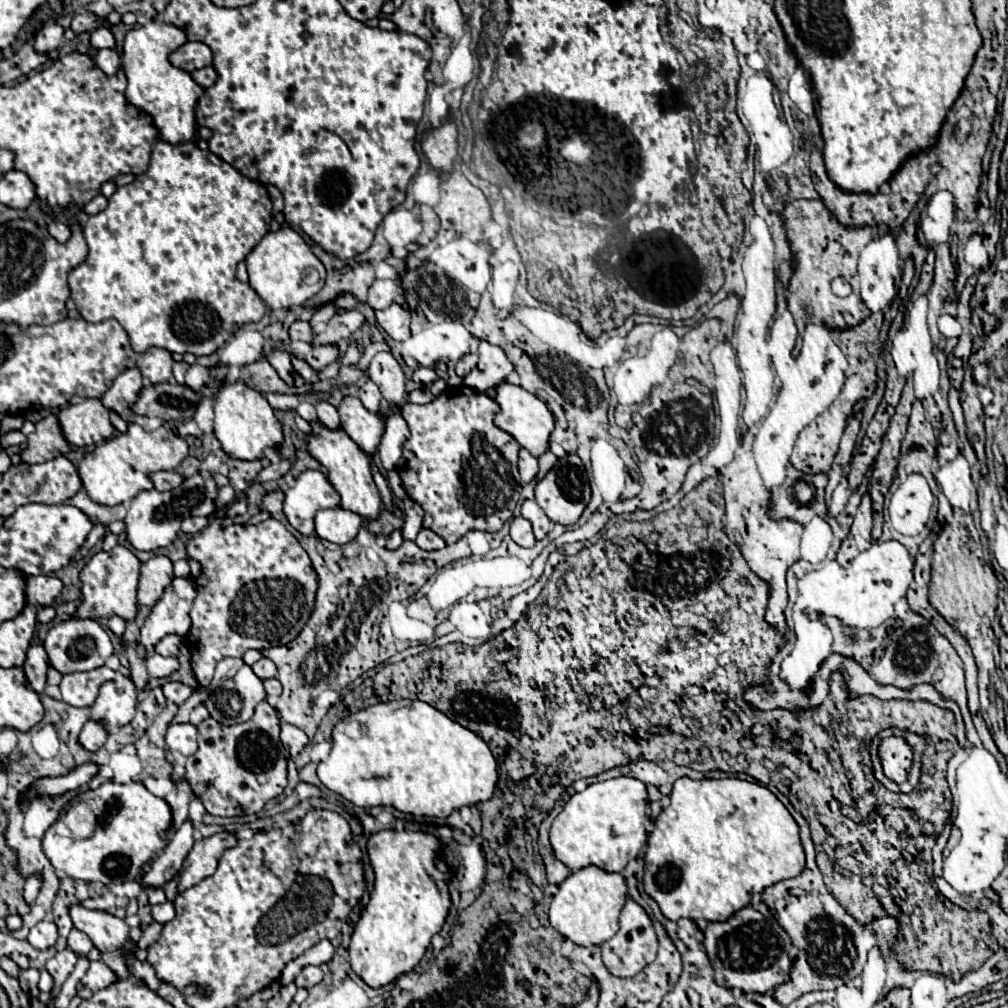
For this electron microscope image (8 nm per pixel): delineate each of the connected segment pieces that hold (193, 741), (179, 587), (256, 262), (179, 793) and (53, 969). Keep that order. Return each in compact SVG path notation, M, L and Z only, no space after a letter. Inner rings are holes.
M171 724L167 728L167 746L183 756L191 756L197 750L197 728L193 724Z
M173 578L159 602L151 608L149 616L141 626L139 642L145 650L153 650L153 646L167 634L185 636L191 628L189 610L193 606L197 592L195 584L189 578Z
M285 226L277 232L267 232L259 240L259 244L247 254L245 264L247 264L247 272L249 272L249 284L271 310L301 306L309 298L313 298L325 284L325 268L323 268L321 260L311 252L309 244L301 238L301 234L289 226ZM307 268L315 268L319 272L317 284L305 284L303 272Z
M179 782L175 784L175 788L167 794L167 804L171 806L171 830L167 830L169 834L175 834L175 830L187 820L189 816L189 796L191 796L191 788L187 782Z
M63 950L59 954L55 954L51 960L47 960L47 972L53 976L55 980L55 988L51 990L53 998L59 996L59 990L63 986L63 982L67 980L67 976L73 972L75 968L75 962L77 962L77 954L71 952L71 950Z

